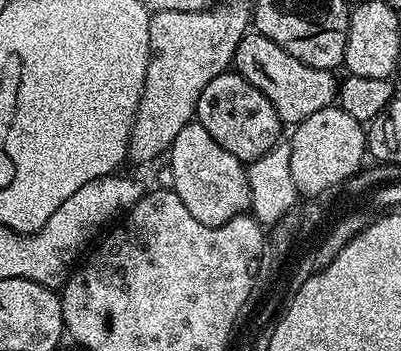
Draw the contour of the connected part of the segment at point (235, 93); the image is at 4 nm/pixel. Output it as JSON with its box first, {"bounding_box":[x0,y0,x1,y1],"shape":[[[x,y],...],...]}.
{"bounding_box":[195,71,283,163],"shape":[[[226,71],[215,75],[207,87],[203,87],[203,95],[199,95],[199,103],[195,120],[205,128],[207,135],[223,147],[223,151],[231,151],[242,163],[259,159],[273,149],[282,140],[283,126],[275,107],[247,79],[243,79],[236,71]]]}

